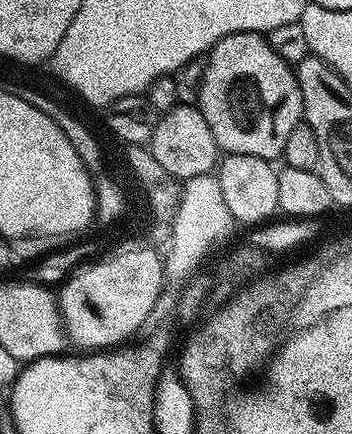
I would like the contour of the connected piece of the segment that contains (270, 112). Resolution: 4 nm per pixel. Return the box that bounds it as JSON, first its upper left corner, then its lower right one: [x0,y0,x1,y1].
[197,31,303,161]

